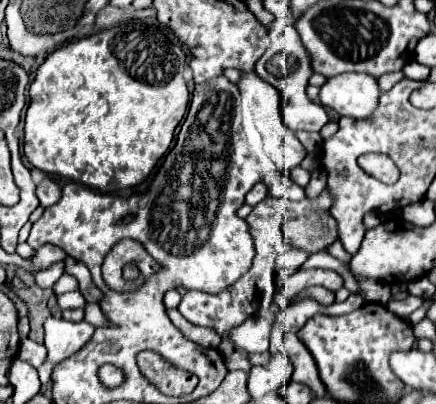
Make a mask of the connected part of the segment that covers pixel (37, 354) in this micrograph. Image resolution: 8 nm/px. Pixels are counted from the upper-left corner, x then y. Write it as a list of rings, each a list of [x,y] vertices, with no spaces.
[[[24,339],[24,341],[20,343],[18,357],[20,357],[22,361],[26,361],[28,365],[32,365],[32,367],[38,369],[38,367],[46,361],[46,347],[34,343],[32,339]]]

